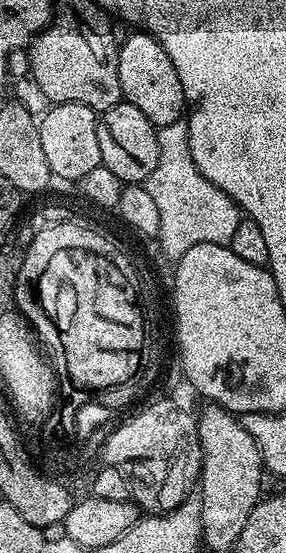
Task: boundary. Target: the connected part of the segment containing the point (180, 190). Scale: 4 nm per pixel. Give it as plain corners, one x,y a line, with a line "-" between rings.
181,120
166,124
156,131
158,136
158,164
150,172
143,186
150,192
158,208
158,247
169,260
180,259
194,244
231,243
235,230
242,220
242,211
222,188
210,184
194,164
188,147
188,123

